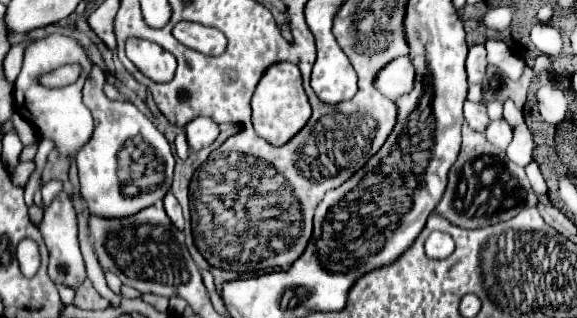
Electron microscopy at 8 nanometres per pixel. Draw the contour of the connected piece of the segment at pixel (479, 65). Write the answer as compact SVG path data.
M475 44L469 48L467 56L467 74L469 74L469 84L477 84L485 78L487 70L487 60L485 60L485 46Z

